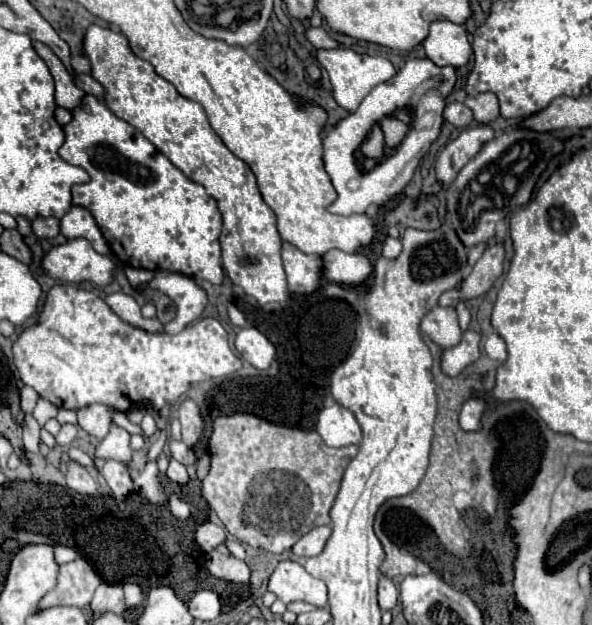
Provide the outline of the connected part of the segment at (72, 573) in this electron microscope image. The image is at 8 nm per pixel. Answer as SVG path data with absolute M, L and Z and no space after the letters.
M76 558L60 566L56 588L50 590L40 600L38 608L50 608L50 606L86 608L92 602L94 590L100 586L100 582L102 580L96 574L96 570L84 558Z

